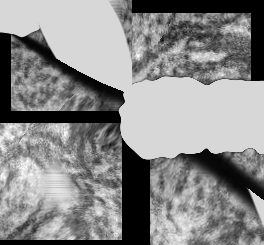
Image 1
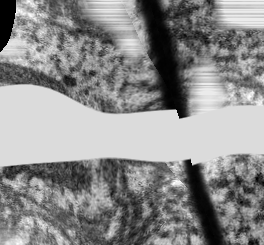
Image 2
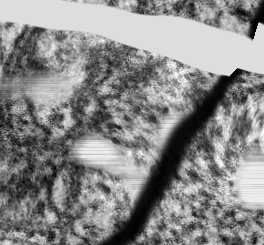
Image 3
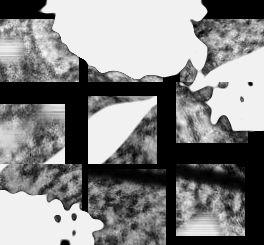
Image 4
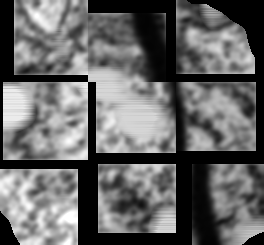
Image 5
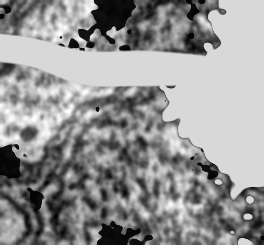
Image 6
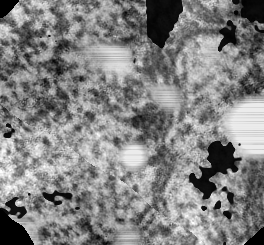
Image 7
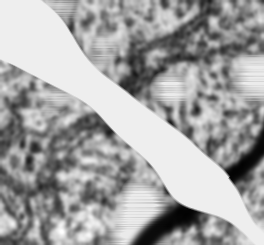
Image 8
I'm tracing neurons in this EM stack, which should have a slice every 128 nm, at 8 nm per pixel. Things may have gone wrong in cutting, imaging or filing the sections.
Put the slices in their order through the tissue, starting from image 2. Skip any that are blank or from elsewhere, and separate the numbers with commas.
2, 1, 4, 6, 7, 8, 3, 5

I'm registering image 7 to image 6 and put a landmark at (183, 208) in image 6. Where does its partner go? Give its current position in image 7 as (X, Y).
(34, 99)

